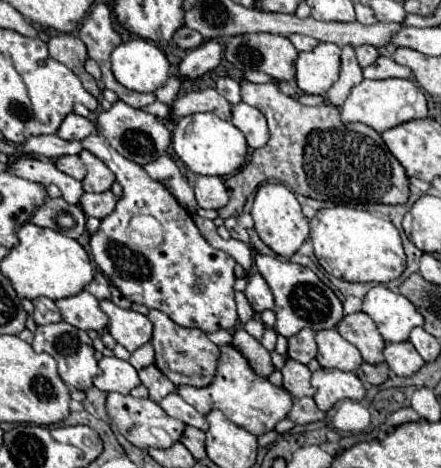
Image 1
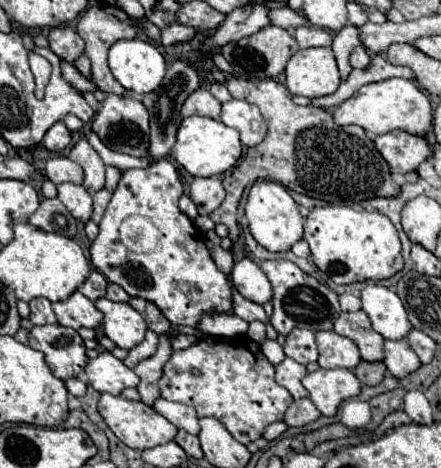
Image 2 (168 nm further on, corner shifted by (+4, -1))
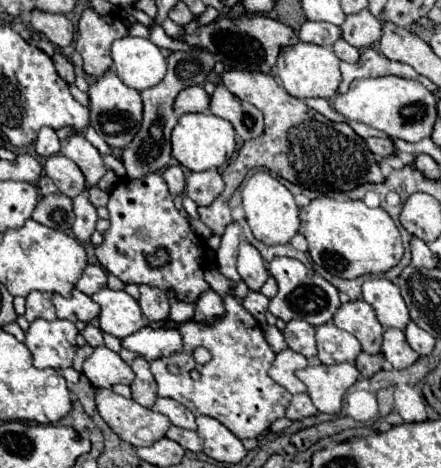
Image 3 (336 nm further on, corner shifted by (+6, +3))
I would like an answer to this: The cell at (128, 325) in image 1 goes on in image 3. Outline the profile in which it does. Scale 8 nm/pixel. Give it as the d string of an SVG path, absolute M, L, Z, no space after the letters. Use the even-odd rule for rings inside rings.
M102 288L92 296L92 300L102 308L98 316L102 332L108 332L122 340L144 326L144 318L138 302L124 290L116 292L110 288Z

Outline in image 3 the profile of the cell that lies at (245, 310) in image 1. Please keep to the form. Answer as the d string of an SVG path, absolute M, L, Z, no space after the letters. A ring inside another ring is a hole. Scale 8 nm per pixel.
M248 292L248 296L242 300L242 306L264 326L266 324L266 310L268 310L268 298L260 292Z

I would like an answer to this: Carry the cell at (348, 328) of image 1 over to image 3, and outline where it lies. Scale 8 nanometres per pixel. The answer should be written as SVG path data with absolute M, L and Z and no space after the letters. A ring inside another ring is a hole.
M362 298L342 304L334 314L334 324L338 328L354 334L360 340L362 350L366 354L378 354L380 352L384 328L376 320L374 308L368 302L364 302Z

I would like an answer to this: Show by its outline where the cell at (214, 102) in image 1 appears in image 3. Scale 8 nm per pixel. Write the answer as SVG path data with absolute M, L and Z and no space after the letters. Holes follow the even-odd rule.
M202 86L184 88L174 102L174 112L178 116L188 112L206 112L208 108L210 108L210 94Z

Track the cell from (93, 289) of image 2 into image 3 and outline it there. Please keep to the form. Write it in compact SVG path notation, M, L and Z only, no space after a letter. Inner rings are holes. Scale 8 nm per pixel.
M94 264L86 266L84 274L80 276L80 280L78 280L78 284L76 284L76 288L78 288L80 292L88 294L88 296L96 294L96 292L102 290L104 286L106 286L106 272L104 272L100 266L94 266Z

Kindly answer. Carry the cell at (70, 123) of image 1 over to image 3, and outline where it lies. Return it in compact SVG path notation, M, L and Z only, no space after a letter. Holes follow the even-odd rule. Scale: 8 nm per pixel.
M44 126L36 138L36 154L48 158L58 152L60 152L60 140L56 136L56 130L50 126Z

